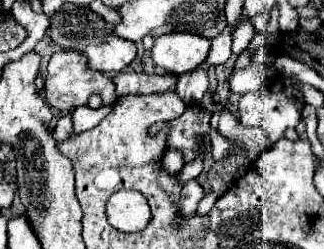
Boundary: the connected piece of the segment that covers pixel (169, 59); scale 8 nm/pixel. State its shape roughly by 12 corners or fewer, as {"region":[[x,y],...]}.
{"region":[[189,32],[155,38],[159,68],[181,76],[207,58],[211,42]]}

